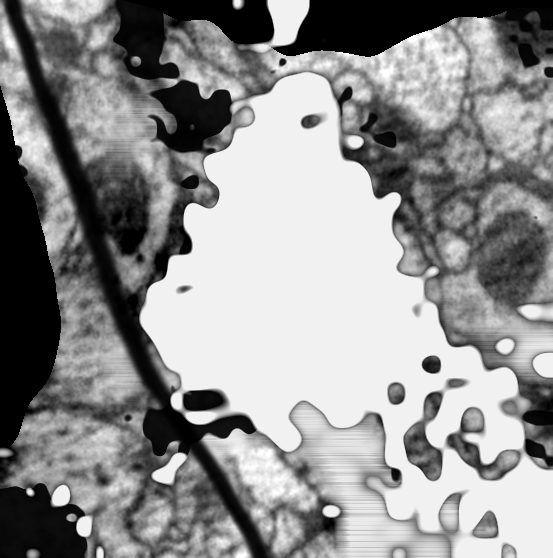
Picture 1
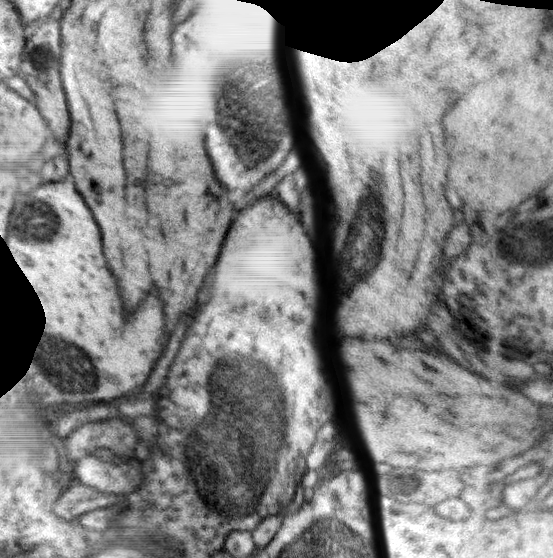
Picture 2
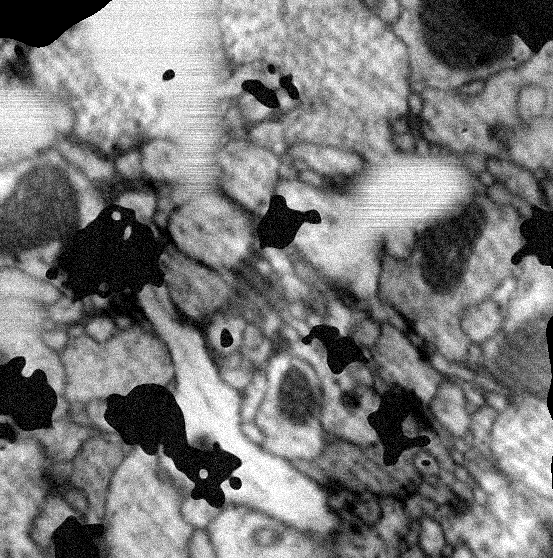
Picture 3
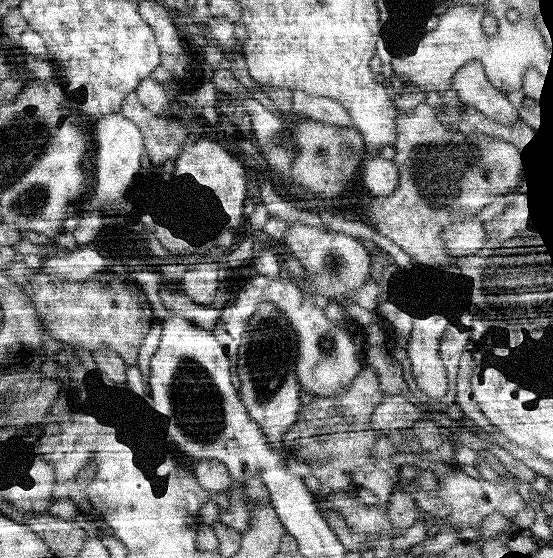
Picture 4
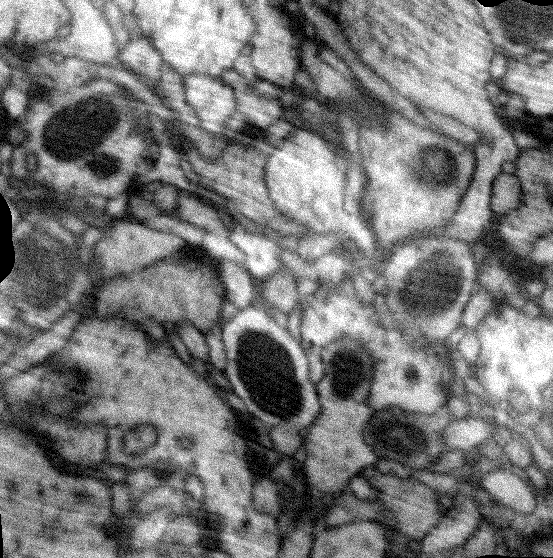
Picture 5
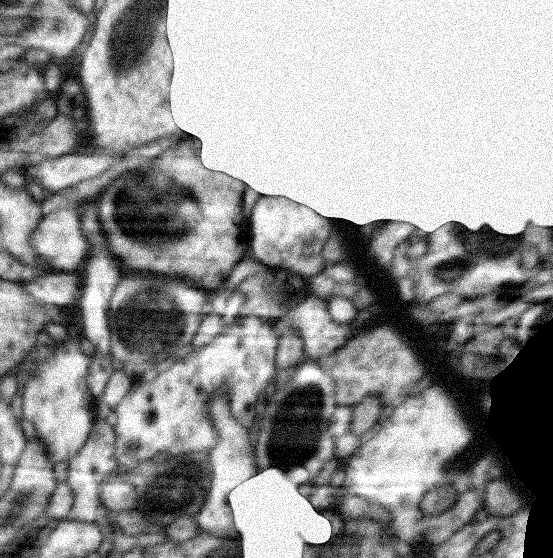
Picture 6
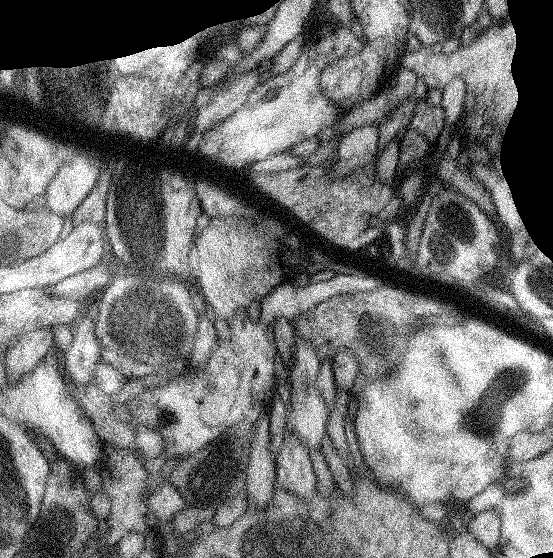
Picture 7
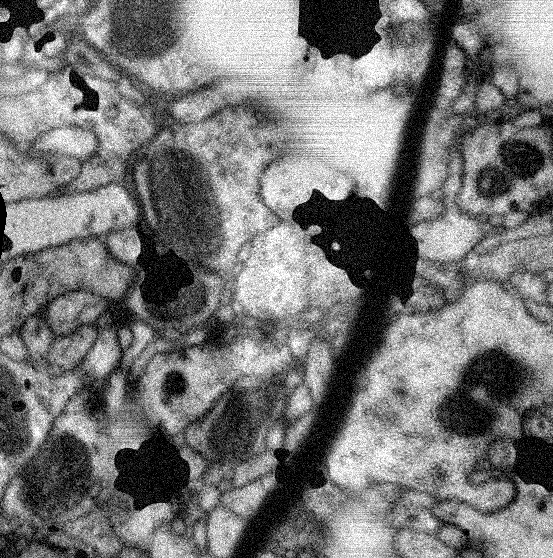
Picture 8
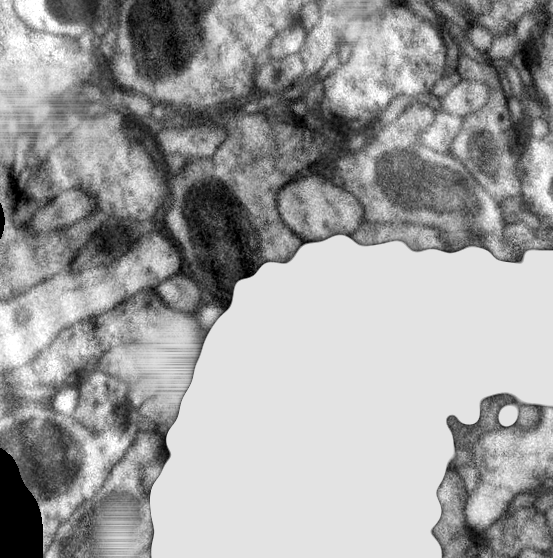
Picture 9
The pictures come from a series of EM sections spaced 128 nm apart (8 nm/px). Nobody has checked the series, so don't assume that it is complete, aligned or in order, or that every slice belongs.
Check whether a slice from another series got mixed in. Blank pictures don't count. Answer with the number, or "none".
2

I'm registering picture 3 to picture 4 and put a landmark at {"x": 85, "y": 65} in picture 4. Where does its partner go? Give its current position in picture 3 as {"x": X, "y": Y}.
{"x": 95, "y": 131}

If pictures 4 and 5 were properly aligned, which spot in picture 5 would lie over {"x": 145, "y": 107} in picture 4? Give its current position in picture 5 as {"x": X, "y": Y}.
{"x": 244, "y": 77}

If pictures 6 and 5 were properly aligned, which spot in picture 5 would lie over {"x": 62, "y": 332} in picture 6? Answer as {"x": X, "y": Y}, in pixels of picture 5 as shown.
{"x": 515, "y": 296}

